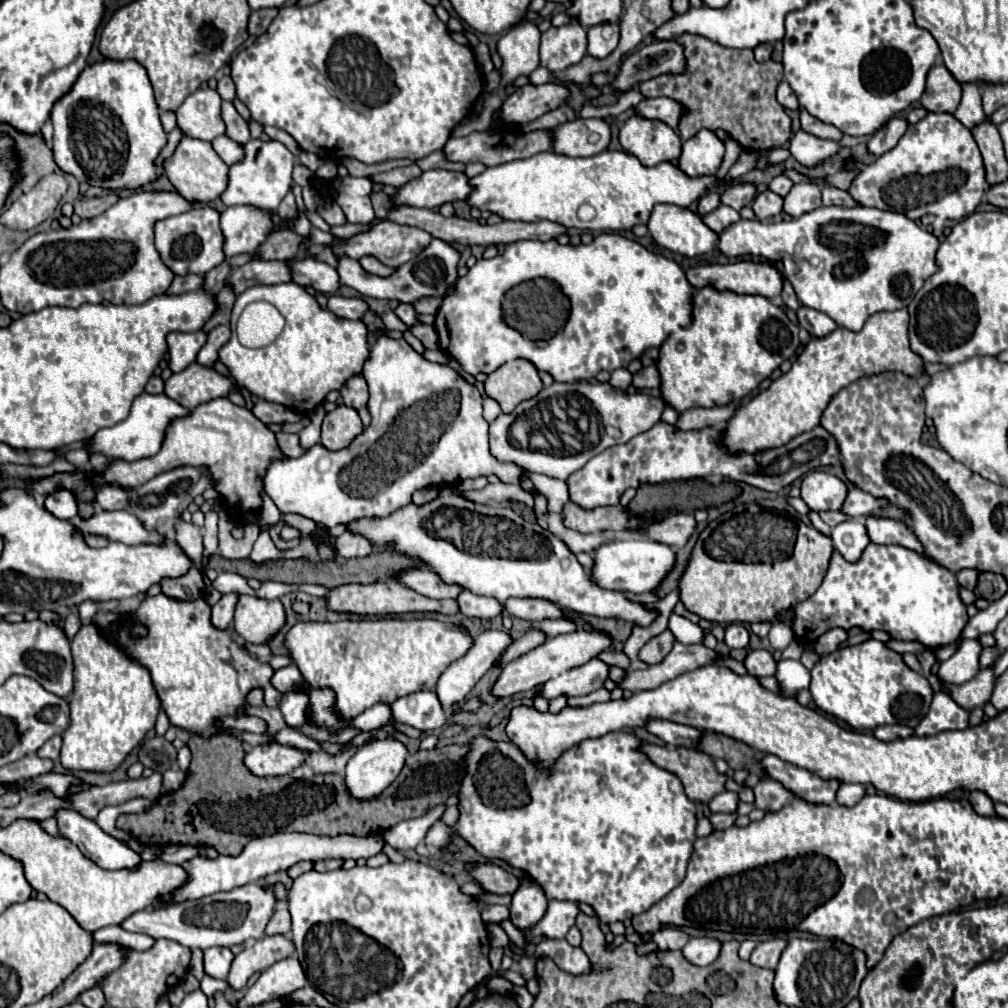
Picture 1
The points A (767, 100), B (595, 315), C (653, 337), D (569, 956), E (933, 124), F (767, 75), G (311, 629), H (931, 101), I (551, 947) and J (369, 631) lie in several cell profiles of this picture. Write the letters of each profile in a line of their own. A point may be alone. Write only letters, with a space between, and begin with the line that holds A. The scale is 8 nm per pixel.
A F
B C
D I
E
G J
H

